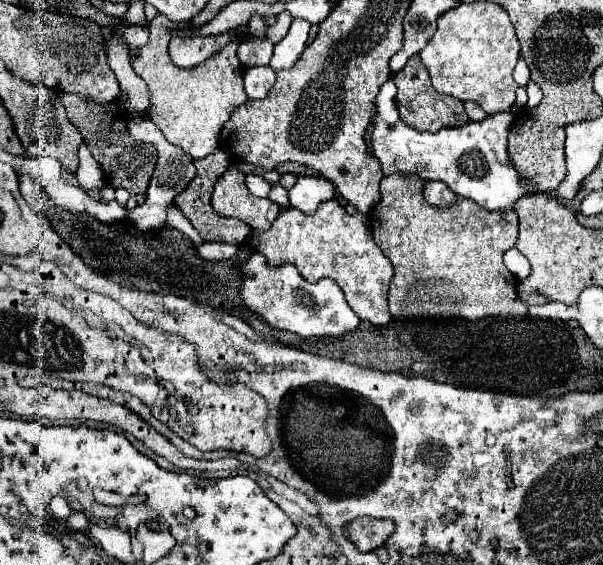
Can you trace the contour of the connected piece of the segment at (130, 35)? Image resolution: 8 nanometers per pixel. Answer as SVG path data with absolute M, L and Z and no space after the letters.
M129 27L129 29L125 29L125 39L137 51L149 41L149 31L147 31L147 27Z

